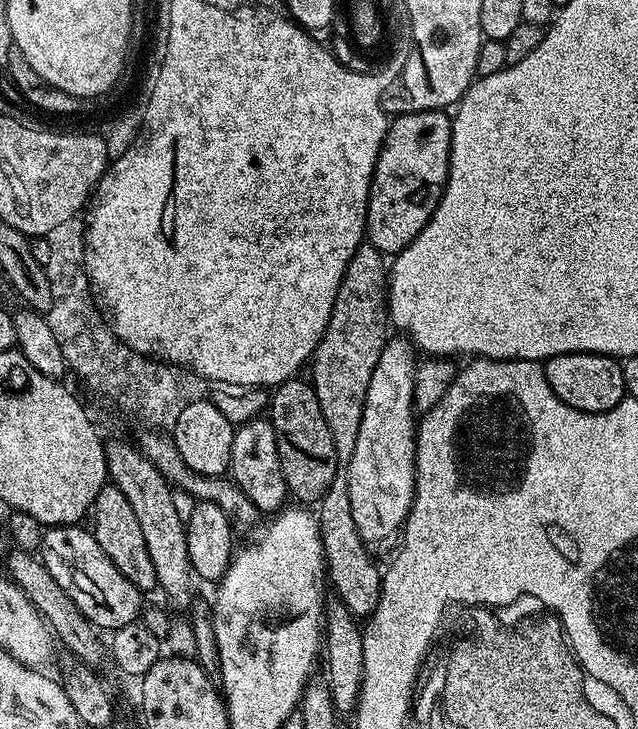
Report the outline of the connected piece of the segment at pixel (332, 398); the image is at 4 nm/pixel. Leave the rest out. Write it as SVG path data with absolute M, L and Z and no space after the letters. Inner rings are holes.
M365 242L354 250L354 258L350 258L346 274L342 274L330 322L312 352L310 363L314 366L314 374L310 383L314 394L318 394L322 418L326 418L326 426L330 426L330 438L334 438L337 465L347 465L350 458L354 458L358 426L362 426L362 410L366 406L366 390L370 390L374 366L378 366L378 358L382 358L382 350L390 339L389 271L385 253L373 244Z

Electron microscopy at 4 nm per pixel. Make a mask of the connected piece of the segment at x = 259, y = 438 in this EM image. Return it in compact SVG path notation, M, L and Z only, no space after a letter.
M257 418L239 425L233 431L230 476L236 481L242 494L246 494L246 498L250 498L254 506L258 506L261 514L275 514L285 507L284 499L289 499L290 493L282 474L276 431L271 419Z

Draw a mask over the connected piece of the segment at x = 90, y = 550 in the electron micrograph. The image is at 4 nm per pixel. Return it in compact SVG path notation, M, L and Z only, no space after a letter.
M57 524L49 527L40 544L38 555L43 560L46 570L50 570L54 582L74 598L74 606L86 614L86 618L96 625L97 629L115 630L127 624L137 623L142 612L140 604L141 589L130 582L106 558L106 550L98 546L95 535L87 527L74 524Z

